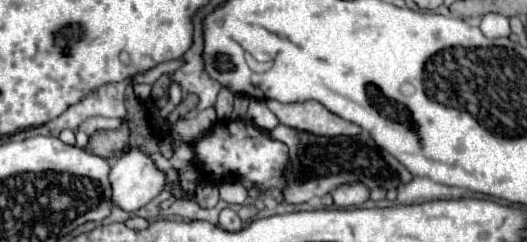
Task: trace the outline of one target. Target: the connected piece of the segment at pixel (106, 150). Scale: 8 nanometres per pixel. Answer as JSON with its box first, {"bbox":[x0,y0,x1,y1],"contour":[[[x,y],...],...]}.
{"bbox":[85,124,129,158],"contour":[[[127,124],[121,126],[121,130],[111,130],[111,132],[95,132],[89,138],[89,144],[85,146],[87,152],[95,154],[95,156],[103,156],[103,158],[111,158],[111,156],[119,156],[129,148],[129,128]]]}

